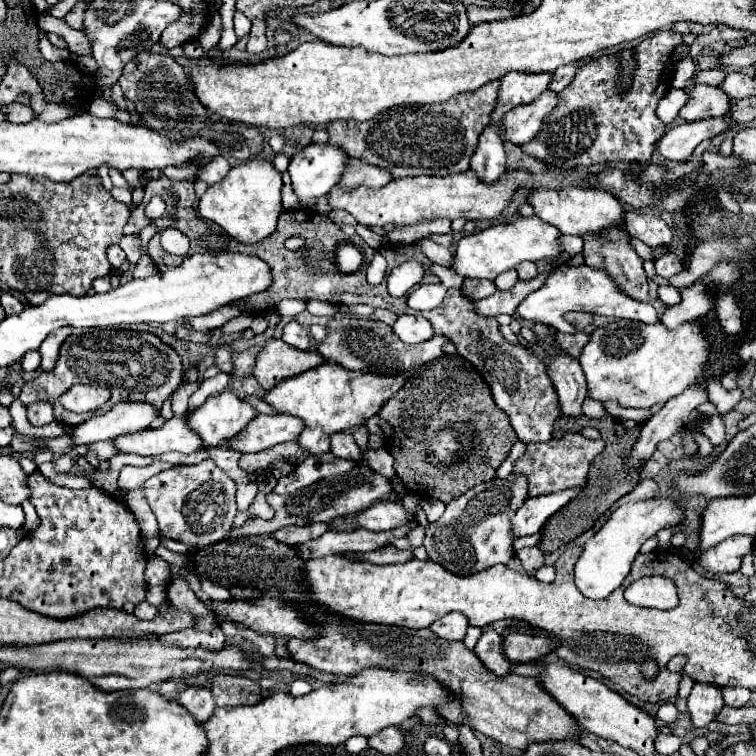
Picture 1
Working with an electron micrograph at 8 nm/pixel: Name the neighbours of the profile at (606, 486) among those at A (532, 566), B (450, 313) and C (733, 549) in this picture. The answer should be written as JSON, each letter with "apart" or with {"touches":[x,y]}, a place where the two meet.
{"A":{"touches":[541,550]},"B":{"touches":[553,426]},"C":"apart"}

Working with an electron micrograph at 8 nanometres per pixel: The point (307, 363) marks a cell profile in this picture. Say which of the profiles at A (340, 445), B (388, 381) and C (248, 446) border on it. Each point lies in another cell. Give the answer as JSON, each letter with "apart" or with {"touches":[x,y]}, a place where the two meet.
{"A":"apart","B":{"touches":[296,374]},"C":"apart"}

